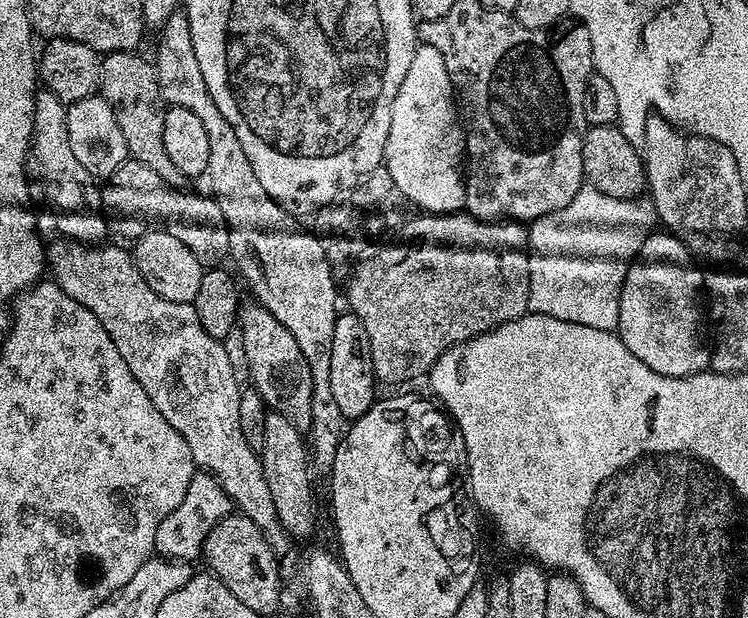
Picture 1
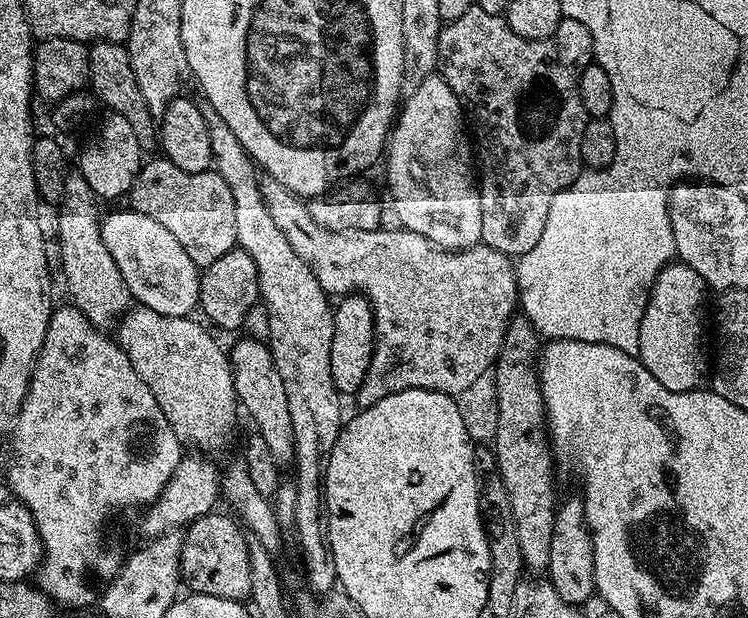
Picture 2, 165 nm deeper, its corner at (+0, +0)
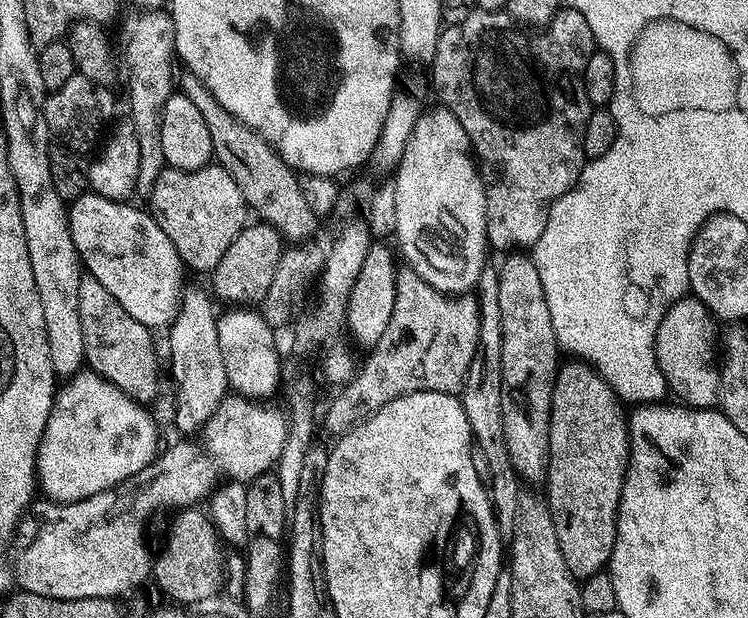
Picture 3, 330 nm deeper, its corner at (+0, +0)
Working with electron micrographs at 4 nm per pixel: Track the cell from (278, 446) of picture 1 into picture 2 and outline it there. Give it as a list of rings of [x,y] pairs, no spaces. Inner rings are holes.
[[[241,339],[230,348],[232,377],[239,407],[248,411],[249,418],[256,423],[255,435],[266,441],[277,464],[291,465],[296,458],[294,422],[290,422],[290,402],[286,402],[286,386],[282,382],[282,374],[278,374],[272,350],[263,339]]]

